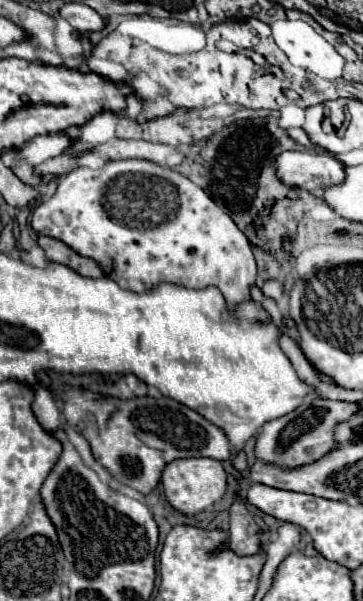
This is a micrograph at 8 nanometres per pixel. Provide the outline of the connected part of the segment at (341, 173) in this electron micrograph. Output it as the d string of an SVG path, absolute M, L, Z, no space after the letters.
M284 151L276 157L276 171L286 185L306 189L314 195L346 179L344 165L330 153Z

